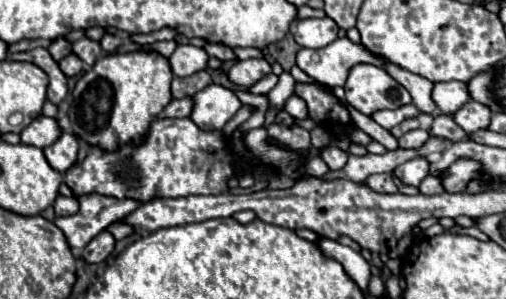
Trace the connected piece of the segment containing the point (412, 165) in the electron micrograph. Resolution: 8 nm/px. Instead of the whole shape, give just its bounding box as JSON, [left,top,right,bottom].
[395,158,429,186]

